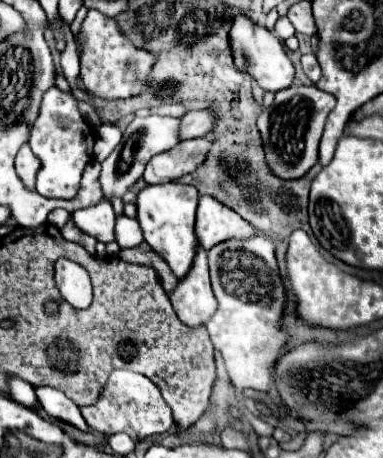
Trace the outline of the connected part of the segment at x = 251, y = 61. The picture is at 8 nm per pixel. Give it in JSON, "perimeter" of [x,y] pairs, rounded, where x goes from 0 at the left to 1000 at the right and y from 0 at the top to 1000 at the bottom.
{"perimeter":[[[616,37],[611,50],[606,50],[606,68],[601,68],[601,94],[606,94],[616,146],[642,155],[648,164],[658,164],[689,199],[726,203],[726,199],[752,194],[762,186],[768,142],[752,129],[742,98],[700,63],[674,59],[648,37]]]}

